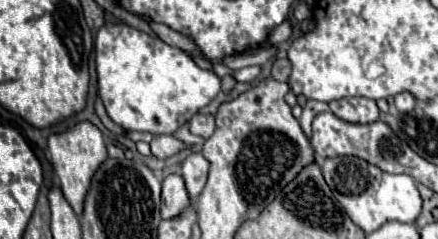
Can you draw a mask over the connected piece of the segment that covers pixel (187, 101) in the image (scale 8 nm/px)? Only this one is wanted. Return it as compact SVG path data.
M102 25L94 49L100 99L108 117L128 131L174 133L220 93L214 71L200 69L184 51L128 25Z

